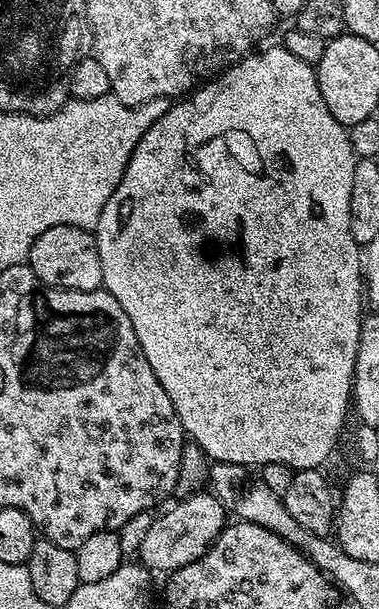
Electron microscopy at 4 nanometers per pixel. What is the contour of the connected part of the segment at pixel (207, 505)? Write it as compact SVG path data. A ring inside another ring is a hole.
M198 492L174 501L170 510L154 517L151 529L139 551L140 565L150 572L172 572L199 559L209 551L209 545L221 535L227 525L227 509L212 492Z

